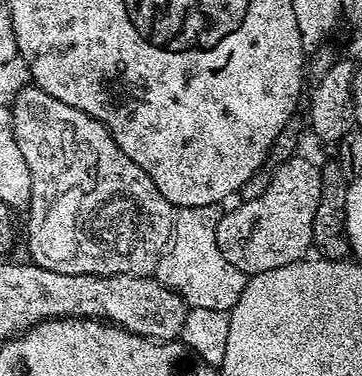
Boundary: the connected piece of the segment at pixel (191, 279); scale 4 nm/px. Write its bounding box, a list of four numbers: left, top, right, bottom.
[155,205,247,312]

